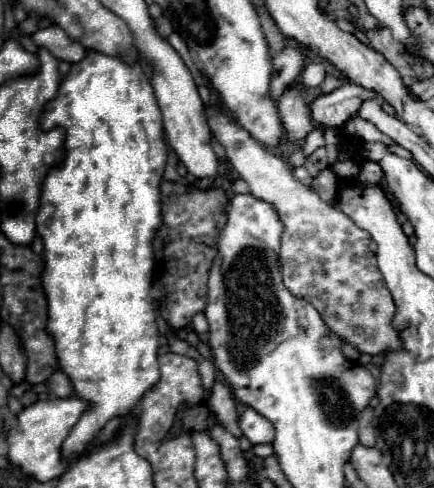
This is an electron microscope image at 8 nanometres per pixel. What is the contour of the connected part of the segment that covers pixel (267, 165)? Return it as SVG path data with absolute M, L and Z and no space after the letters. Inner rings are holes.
M209 105L205 107L205 113L213 135L227 151L227 159L241 179L249 183L251 195L271 203L285 225L279 251L285 287L293 295L313 303L327 327L343 341L355 345L361 353L377 355L399 349L399 335L391 327L395 303L383 283L383 275L379 275L375 241L371 235L361 227L355 227L345 213L327 205L311 187L301 185L281 157L267 153L231 117L221 115Z

